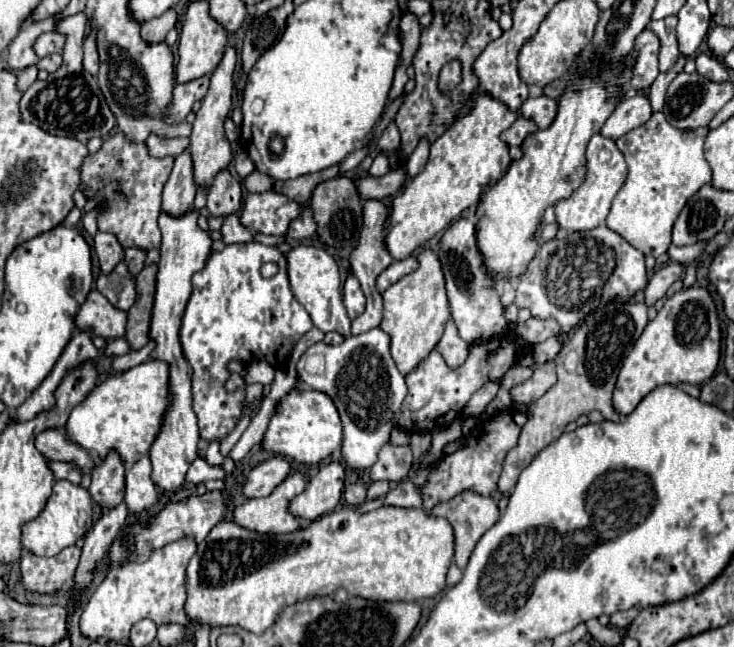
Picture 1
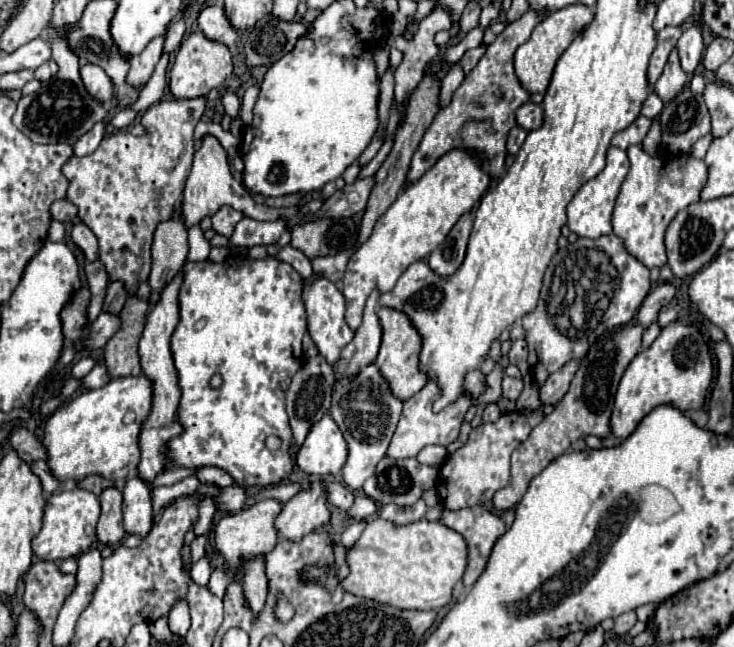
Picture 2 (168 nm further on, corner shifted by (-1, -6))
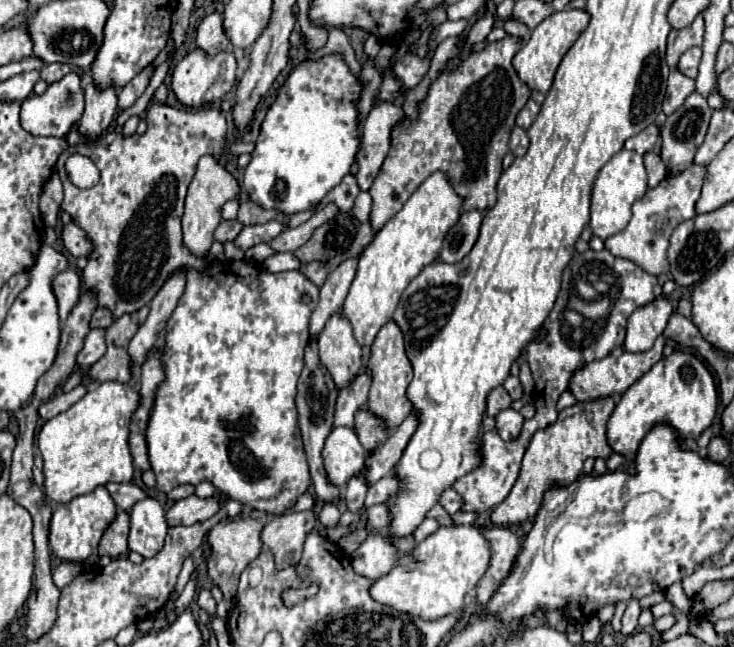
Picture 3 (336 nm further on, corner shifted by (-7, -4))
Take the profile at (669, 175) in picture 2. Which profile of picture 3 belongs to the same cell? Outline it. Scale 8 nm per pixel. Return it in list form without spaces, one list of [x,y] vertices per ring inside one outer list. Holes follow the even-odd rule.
[[[692,164],[680,174],[666,176],[656,188],[648,188],[648,192],[632,204],[632,218],[628,226],[622,232],[604,240],[604,246],[614,256],[636,262],[648,274],[654,274],[654,276],[670,274],[670,264],[668,264],[668,254],[666,254],[670,234],[674,232],[676,224],[680,224],[680,220],[688,220],[696,216],[696,202],[700,198],[704,176],[706,176],[706,166]]]

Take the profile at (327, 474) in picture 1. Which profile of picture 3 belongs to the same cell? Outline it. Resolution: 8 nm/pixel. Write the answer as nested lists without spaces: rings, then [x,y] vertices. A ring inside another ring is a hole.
[[[314,510],[286,512],[264,526],[262,540],[274,552],[276,568],[296,566],[300,562],[304,540],[314,530],[316,518]]]

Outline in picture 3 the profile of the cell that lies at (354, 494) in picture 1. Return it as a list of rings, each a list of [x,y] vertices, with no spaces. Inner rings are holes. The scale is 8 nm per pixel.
[[[310,340],[310,344],[306,348],[306,356],[304,356],[304,370],[302,370],[300,380],[298,380],[296,406],[298,406],[298,428],[300,428],[300,434],[302,434],[302,442],[304,442],[304,450],[306,450],[308,466],[310,466],[312,484],[314,484],[314,490],[316,490],[318,500],[322,500],[322,502],[334,502],[334,500],[340,498],[340,486],[336,486],[336,484],[332,484],[328,480],[326,470],[324,470],[324,464],[322,464],[322,456],[320,456],[322,446],[324,446],[324,440],[326,440],[328,432],[332,430],[336,396],[338,396],[338,388],[336,388],[330,372],[320,364],[316,340]]]

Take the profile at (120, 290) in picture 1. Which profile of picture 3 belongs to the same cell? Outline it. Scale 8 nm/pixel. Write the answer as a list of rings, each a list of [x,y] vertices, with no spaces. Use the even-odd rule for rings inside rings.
[[[92,328],[90,334],[84,340],[84,348],[78,354],[76,362],[80,368],[88,370],[94,362],[98,362],[106,352],[106,330],[104,328]]]

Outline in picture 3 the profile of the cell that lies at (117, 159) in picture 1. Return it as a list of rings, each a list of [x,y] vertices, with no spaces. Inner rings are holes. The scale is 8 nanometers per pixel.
[[[154,102],[146,112],[146,124],[148,130],[144,134],[124,136],[122,132],[108,132],[96,144],[72,146],[68,148],[68,152],[60,154],[60,160],[56,164],[58,176],[64,184],[62,210],[68,212],[74,224],[78,224],[94,242],[94,252],[92,256],[88,256],[88,266],[82,270],[84,288],[94,290],[98,294],[98,306],[110,308],[114,318],[120,318],[126,312],[138,312],[144,304],[148,304],[154,298],[154,294],[162,288],[164,280],[172,272],[190,266],[206,268],[204,260],[198,260],[196,256],[192,256],[192,252],[188,252],[188,248],[184,248],[180,218],[184,212],[186,190],[196,172],[198,158],[204,154],[212,154],[224,164],[224,138],[228,124],[220,110],[188,110]],[[72,154],[88,156],[100,170],[100,180],[92,188],[82,190],[70,182],[64,164]]]

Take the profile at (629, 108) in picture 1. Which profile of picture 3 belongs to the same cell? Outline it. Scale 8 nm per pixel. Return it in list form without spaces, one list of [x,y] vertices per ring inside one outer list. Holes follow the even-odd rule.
[[[650,124],[650,126],[644,128],[642,132],[634,134],[632,138],[628,138],[626,144],[624,144],[624,148],[626,148],[626,150],[640,152],[640,154],[644,154],[644,152],[648,152],[648,150],[654,150],[654,146],[656,146],[656,142],[658,142],[658,134],[660,134],[658,126],[656,126],[656,124]]]

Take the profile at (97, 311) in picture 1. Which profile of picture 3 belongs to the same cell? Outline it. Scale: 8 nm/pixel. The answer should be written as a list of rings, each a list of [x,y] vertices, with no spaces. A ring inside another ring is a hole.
[[[68,268],[64,272],[60,272],[54,282],[54,296],[58,300],[58,308],[60,308],[60,320],[66,320],[68,314],[72,312],[72,308],[78,304],[80,300],[80,292],[82,292],[82,278],[78,276],[76,270]]]

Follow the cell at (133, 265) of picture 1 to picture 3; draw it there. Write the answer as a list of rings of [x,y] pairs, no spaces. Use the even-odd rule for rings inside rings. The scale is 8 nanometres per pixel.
[[[98,308],[94,312],[94,316],[92,316],[92,328],[96,328],[96,326],[108,328],[112,322],[114,322],[114,316],[112,316],[112,312],[108,308]]]

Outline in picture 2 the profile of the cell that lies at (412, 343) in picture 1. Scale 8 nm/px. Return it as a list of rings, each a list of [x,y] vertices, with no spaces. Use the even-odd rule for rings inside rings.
[[[378,308],[376,314],[378,314],[380,326],[382,326],[382,344],[380,344],[380,352],[376,358],[378,372],[382,374],[382,378],[386,378],[390,392],[398,400],[406,402],[414,394],[418,394],[418,390],[422,390],[422,386],[426,384],[426,376],[418,368],[418,354],[422,348],[422,338],[416,332],[416,328],[410,324],[406,314],[402,314],[398,310],[388,310],[388,308]]]

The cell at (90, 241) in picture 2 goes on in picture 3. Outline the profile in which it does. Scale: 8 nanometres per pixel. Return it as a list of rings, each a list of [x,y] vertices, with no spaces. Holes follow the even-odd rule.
[[[70,222],[70,224],[64,226],[62,240],[64,240],[64,246],[70,250],[70,254],[76,256],[76,258],[88,256],[94,250],[94,244],[88,238],[88,234],[80,226],[76,226],[74,222]]]

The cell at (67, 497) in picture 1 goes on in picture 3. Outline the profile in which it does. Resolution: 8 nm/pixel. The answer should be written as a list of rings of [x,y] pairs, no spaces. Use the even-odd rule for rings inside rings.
[[[98,486],[88,494],[76,496],[68,504],[58,504],[54,508],[54,514],[50,520],[50,534],[48,534],[52,554],[60,560],[86,562],[88,556],[96,552],[98,542],[104,530],[108,528],[108,524],[114,520],[114,516],[116,516],[116,504],[104,486]]]

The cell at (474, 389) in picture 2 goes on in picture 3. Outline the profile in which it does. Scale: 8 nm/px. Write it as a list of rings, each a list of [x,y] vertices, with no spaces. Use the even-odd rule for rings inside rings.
[[[502,386],[490,390],[488,400],[486,400],[486,416],[496,416],[496,412],[508,408],[510,402],[512,402],[512,398],[508,396],[508,392]]]

